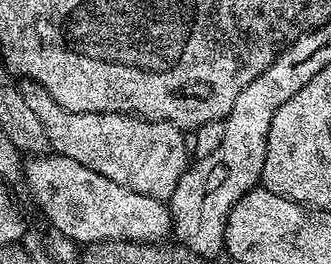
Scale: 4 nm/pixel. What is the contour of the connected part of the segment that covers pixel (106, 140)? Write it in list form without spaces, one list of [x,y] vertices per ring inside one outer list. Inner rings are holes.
[[[26,79],[20,85],[21,92],[25,95],[27,106],[35,110],[35,118],[43,122],[45,139],[51,145],[54,153],[71,158],[91,170],[95,174],[103,174],[103,178],[109,178],[119,186],[127,190],[135,190],[139,194],[147,194],[151,198],[165,202],[168,201],[169,195],[175,190],[179,178],[184,174],[187,167],[185,152],[187,156],[187,136],[182,129],[175,124],[169,124],[166,120],[147,120],[136,114],[126,114],[124,112],[72,112],[51,96],[36,81]]]

